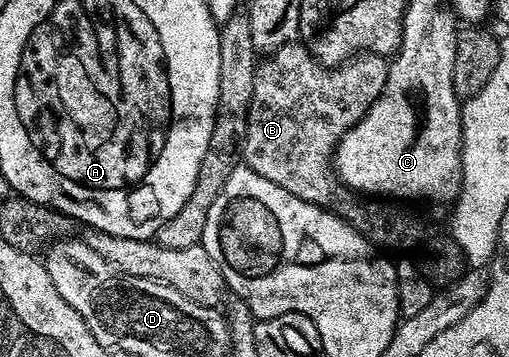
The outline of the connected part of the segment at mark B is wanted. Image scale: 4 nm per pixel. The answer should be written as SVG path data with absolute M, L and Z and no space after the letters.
M296 41L272 51L269 57L264 59L267 60L264 63L262 60L255 68L255 88L253 89L251 104L247 110L247 134L243 136L241 144L241 159L246 166L252 167L257 173L261 173L261 177L269 177L269 181L273 181L273 185L281 185L281 189L289 189L289 193L293 193L293 197L301 197L306 203L310 203L313 199L319 199L319 187L329 187L333 184L333 156L335 147L339 144L339 138L368 111L372 103L382 93L383 86L387 83L389 63L382 55L360 53L350 61L334 69L328 69L320 64L319 60L311 54L307 44L302 41Z

